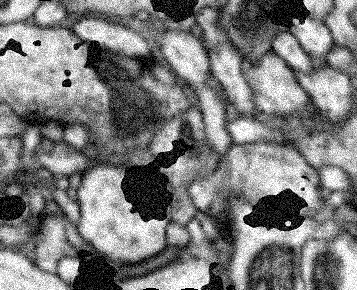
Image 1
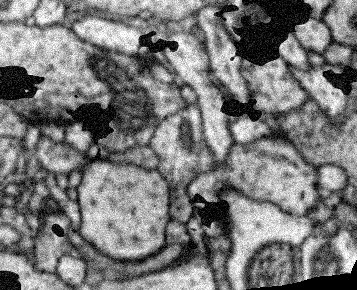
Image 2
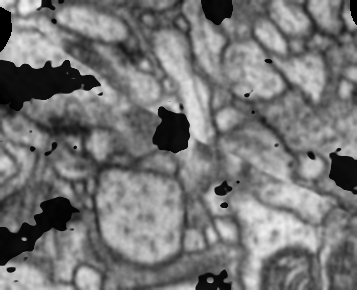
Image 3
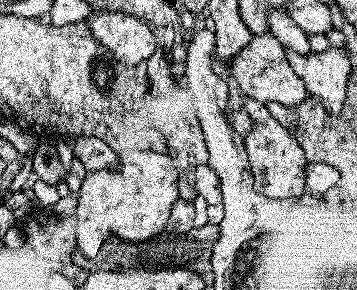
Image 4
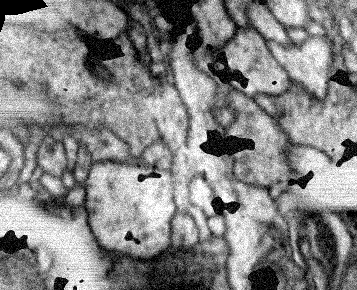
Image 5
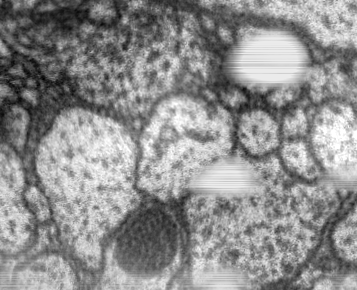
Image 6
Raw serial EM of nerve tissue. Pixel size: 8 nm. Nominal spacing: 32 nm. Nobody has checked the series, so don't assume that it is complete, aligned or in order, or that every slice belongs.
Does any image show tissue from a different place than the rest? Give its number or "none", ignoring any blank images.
6

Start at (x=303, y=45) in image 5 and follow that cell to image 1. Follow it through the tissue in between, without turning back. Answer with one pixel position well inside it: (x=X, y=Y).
(x=332, y=92)

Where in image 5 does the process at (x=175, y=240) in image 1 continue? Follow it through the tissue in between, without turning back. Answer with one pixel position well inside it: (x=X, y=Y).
(x=183, y=232)

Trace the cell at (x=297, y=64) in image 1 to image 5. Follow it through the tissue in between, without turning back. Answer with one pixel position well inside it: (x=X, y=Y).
(x=262, y=19)

